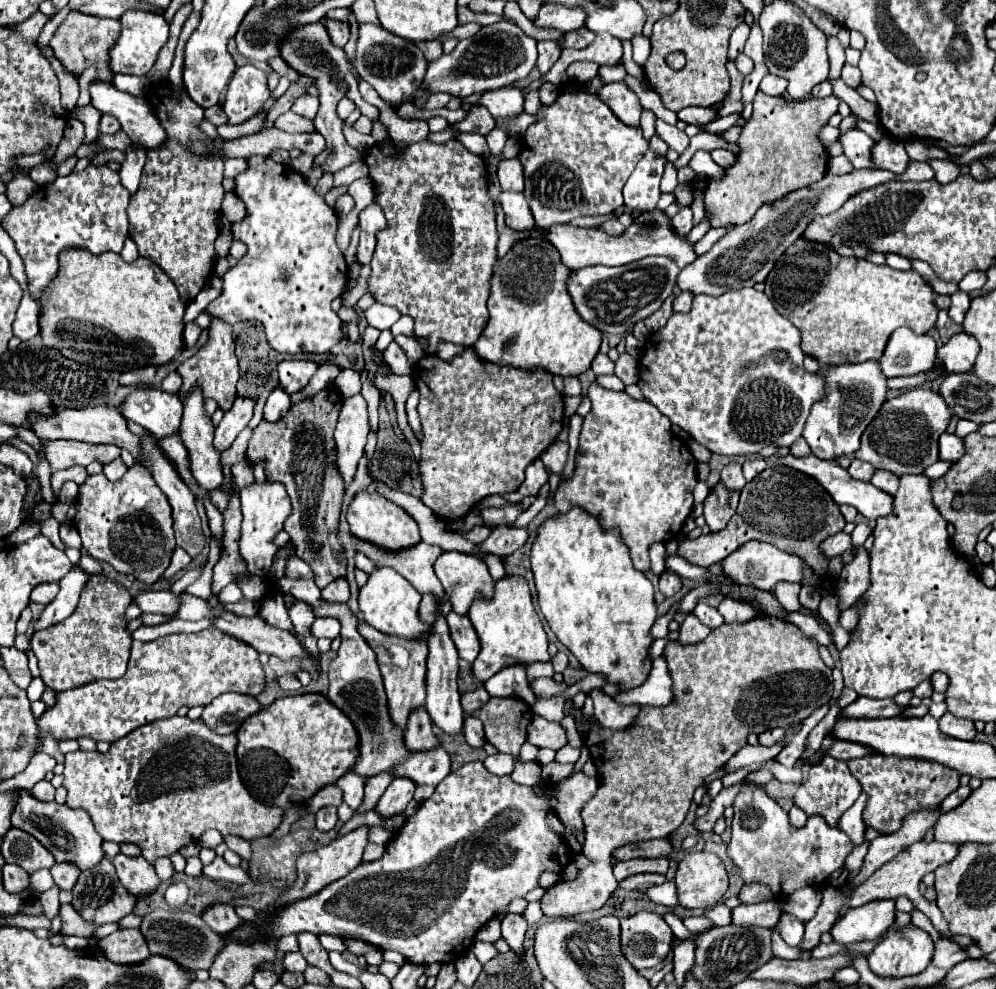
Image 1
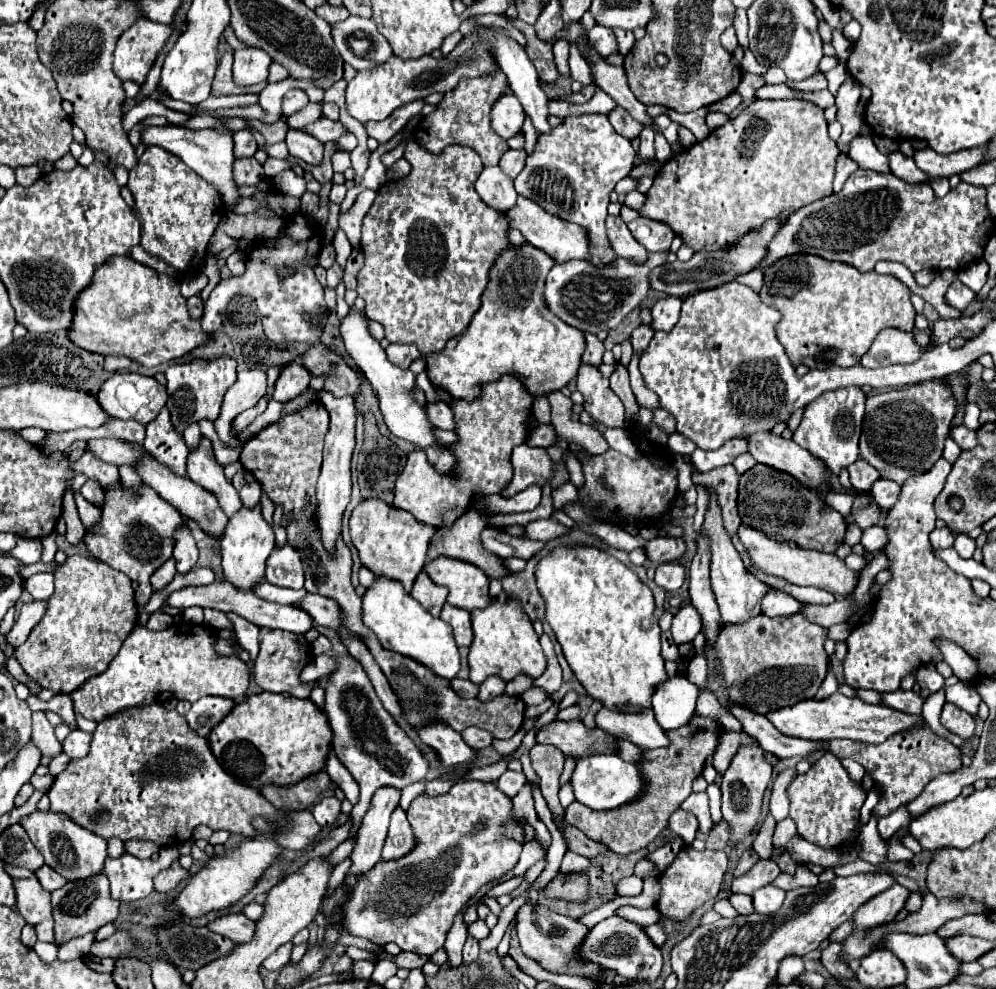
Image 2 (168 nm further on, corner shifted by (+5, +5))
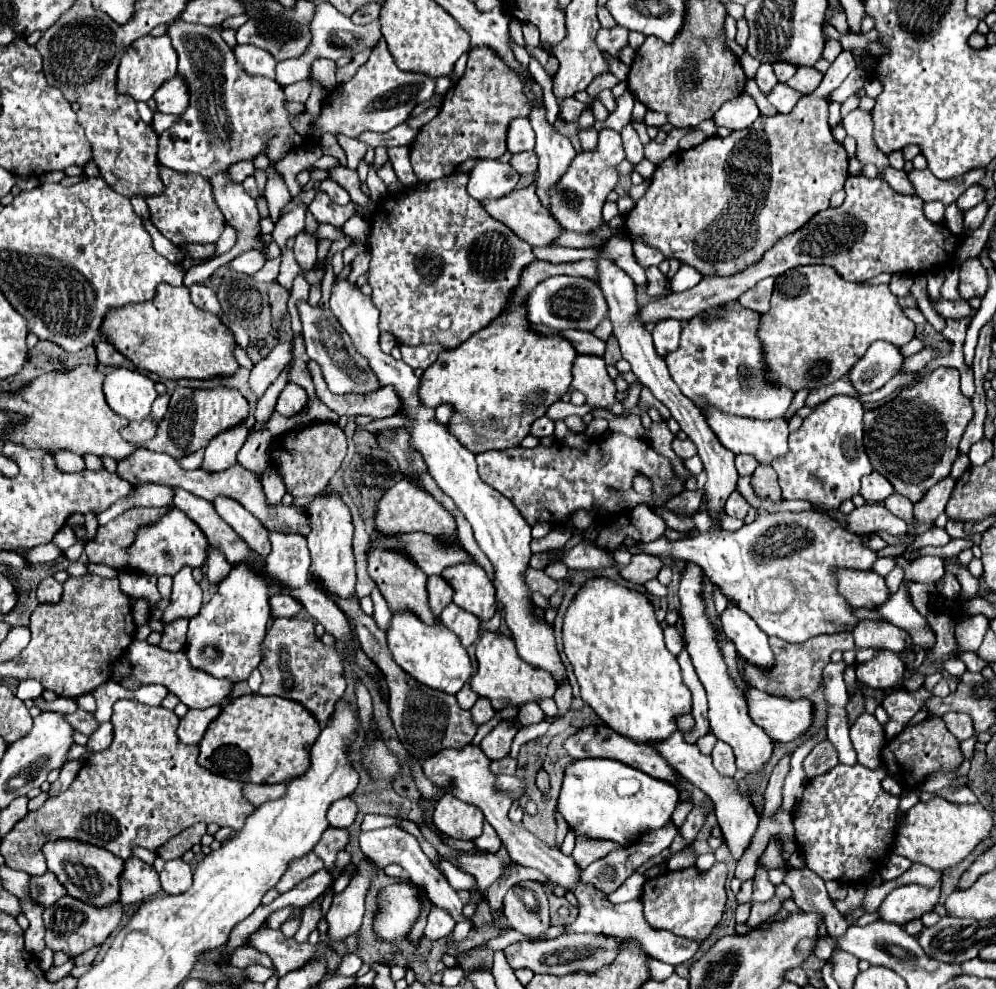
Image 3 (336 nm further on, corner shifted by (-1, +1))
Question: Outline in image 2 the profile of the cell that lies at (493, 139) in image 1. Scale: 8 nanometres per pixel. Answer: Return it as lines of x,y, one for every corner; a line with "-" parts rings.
504,94
492,108
492,128
504,140
516,136
524,124
524,110
514,94

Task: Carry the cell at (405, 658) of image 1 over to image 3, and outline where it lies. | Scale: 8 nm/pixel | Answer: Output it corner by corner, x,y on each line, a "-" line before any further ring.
274,594
270,596
270,612
278,618
278,616
286,616
292,618
296,616
300,610
304,610
304,606
300,606
300,602
288,594

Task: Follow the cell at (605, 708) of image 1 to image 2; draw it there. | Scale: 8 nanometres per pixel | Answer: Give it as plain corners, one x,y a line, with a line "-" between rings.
602,708
596,714
596,724
604,732
636,744
644,752
670,746
670,740
666,736
666,732
660,728
660,724
656,722
652,710
642,710
642,712
630,716
624,712

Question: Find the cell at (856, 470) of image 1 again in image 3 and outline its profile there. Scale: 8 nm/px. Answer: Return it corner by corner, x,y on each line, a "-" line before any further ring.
872,472
866,478
862,478
862,490
860,490
860,494
862,494
862,498
866,502
882,502
892,492
894,492
894,488
890,486
890,482
882,474
878,474
878,472

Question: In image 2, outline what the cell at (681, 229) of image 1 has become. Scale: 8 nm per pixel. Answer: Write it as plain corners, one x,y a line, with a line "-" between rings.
636,218
628,222
628,230
648,252
664,252
674,240
672,230
662,226
662,222
652,222
650,218

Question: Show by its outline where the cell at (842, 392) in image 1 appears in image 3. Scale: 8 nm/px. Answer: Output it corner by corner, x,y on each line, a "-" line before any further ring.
832,396
804,418
800,430
788,438
790,452
772,462
786,500
808,500
824,510
836,510
842,500
860,492
860,478
872,472
864,448
864,406
850,396

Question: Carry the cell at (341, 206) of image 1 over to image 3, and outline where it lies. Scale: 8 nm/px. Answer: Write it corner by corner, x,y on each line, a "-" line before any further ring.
324,180
320,182
320,188
336,202
336,204
348,204
350,202
350,194
334,180

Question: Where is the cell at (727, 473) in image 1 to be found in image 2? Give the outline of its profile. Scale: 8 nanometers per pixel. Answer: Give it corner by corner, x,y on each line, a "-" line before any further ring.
732,464
714,468
710,472
692,472
692,482
694,484
706,484
706,486
716,486
716,494
718,494
718,502
722,508
722,518
724,518
724,528
728,530
728,534
732,536
738,526
740,526
740,516
738,516
738,472
734,470

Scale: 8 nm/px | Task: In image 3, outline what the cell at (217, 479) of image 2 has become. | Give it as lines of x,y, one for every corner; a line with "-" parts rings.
218,496
214,498
214,508
220,514
220,518
224,522
228,522
236,534
258,554
262,554
264,558
270,554
270,540
268,540
268,532
262,526
262,522
258,522
258,518
254,518
254,514
250,514
248,510
244,510
244,506
240,502
234,502
232,498
226,496

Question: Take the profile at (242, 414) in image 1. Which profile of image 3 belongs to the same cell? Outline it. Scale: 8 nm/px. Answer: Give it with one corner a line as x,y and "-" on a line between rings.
282,342
278,344
262,362
258,362
254,368
252,368
252,374
250,374
250,390
254,396
262,396
268,386
280,376
280,372
284,370
284,366
292,360
292,354
290,354
290,342

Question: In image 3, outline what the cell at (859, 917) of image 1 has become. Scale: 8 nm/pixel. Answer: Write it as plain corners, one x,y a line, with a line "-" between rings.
940,882
934,888
924,888
918,884
906,884
892,890
878,908
878,916
884,922
900,924
920,918
924,912
930,912
934,904
938,904
940,896

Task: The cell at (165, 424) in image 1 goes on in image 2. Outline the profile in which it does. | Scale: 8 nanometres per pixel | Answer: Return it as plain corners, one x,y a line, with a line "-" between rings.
132,372
114,374
100,386
98,402
112,418
136,420
136,422
148,424
152,418
156,418
160,408
166,404
166,388
162,384
158,384
156,378
150,378
150,376
132,374

